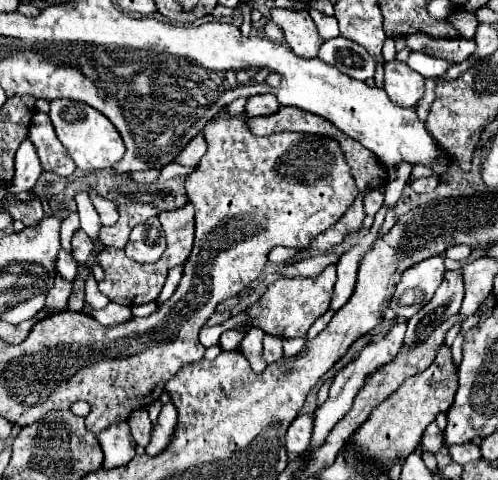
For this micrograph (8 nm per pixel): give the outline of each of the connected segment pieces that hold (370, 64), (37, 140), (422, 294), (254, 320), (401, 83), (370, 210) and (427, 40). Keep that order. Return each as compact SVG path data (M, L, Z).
M346 37L324 41L318 49L318 57L352 79L366 81L368 77L374 77L374 59L362 45L348 41Z
M34 113L30 125L30 141L38 151L44 171L56 173L60 177L70 177L76 171L72 157L68 157L68 151L64 149L64 145L60 145L46 113Z
M430 257L406 269L390 299L390 309L398 317L410 319L432 299L444 279L444 273L446 269L442 265L442 257Z
M328 265L322 273L312 279L304 277L280 277L276 283L268 287L258 305L246 309L250 315L250 325L260 327L268 335L276 335L280 339L290 337L306 337L310 325L330 309L330 297L336 283L336 265Z
M390 61L384 65L384 69L384 91L388 93L390 101L400 107L414 107L424 95L424 77L410 69L404 61Z
M384 187L370 191L370 193L364 197L364 213L366 213L366 215L376 215L378 209L382 207L382 203L384 203Z
M418 33L408 35L406 45L412 51L424 51L432 57L450 59L452 63L460 63L460 61L468 59L476 49L472 39L436 39L436 37L418 35Z

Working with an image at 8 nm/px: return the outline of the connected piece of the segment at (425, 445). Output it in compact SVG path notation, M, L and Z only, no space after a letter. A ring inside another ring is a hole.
M430 423L422 435L422 441L420 441L420 449L422 451L428 451L428 453L438 453L438 449L442 447L442 431L436 423Z

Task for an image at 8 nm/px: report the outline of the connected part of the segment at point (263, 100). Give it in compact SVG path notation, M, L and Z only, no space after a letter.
M266 93L266 95L254 95L248 99L246 103L246 113L250 117L264 117L264 115L272 115L280 109L280 103L276 101L276 95Z

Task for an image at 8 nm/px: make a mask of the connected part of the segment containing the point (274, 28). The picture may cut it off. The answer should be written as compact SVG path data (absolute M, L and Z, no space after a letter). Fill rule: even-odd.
M266 21L266 25L262 27L262 31L264 31L264 35L266 35L268 39L272 39L272 41L276 41L276 43L284 43L284 33L282 33L282 29L280 29L278 25L274 25L272 21Z

